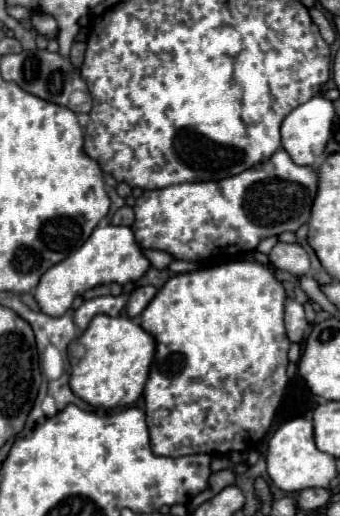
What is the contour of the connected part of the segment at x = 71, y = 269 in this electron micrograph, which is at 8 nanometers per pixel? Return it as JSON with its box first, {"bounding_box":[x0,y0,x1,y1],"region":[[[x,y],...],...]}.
{"bounding_box":[33,225,149,317],"region":[[[105,225],[105,227],[97,227],[79,251],[75,251],[59,265],[53,265],[47,273],[43,273],[33,295],[43,313],[51,317],[61,317],[73,305],[75,297],[83,295],[87,289],[93,289],[103,283],[125,285],[129,281],[137,281],[147,269],[149,269],[149,261],[141,255],[133,231],[123,225],[121,227]]]}

